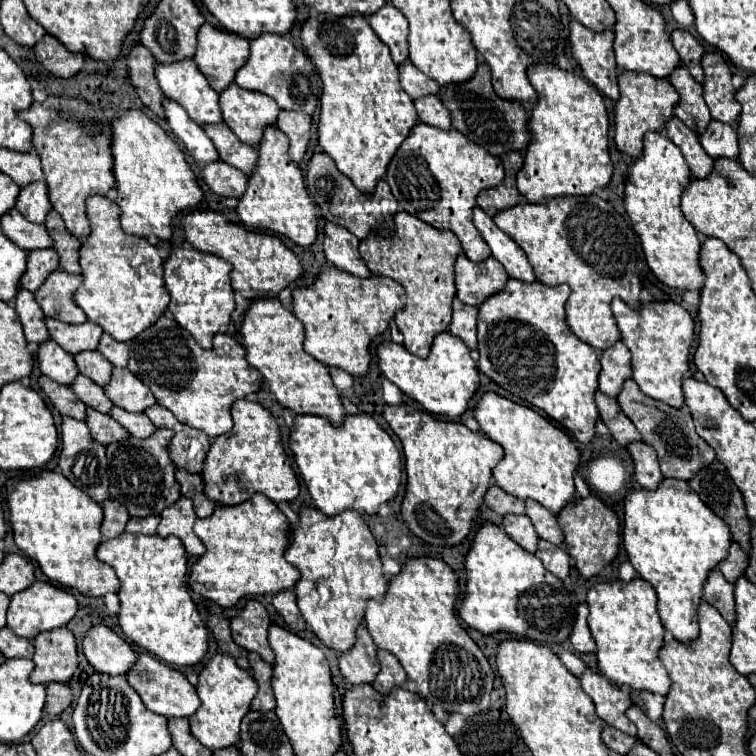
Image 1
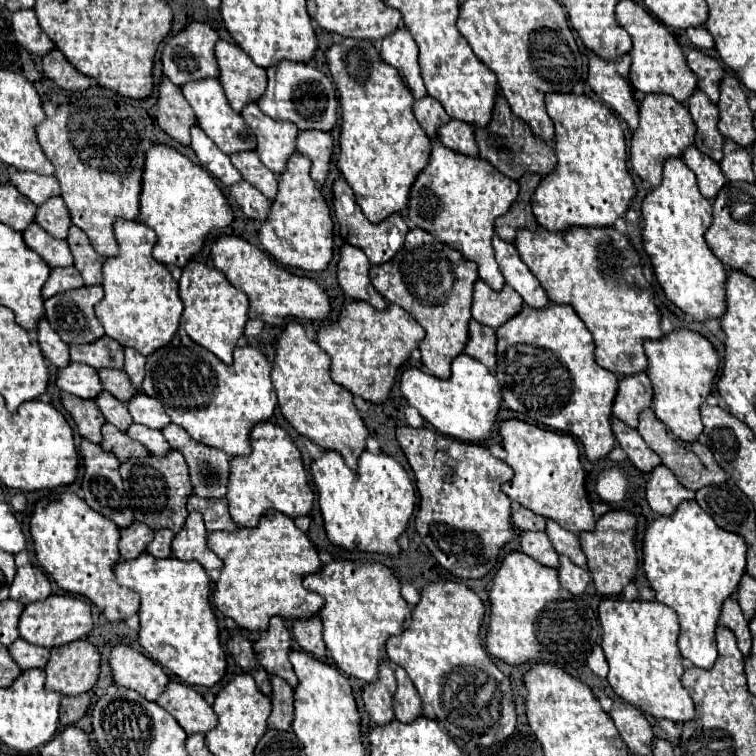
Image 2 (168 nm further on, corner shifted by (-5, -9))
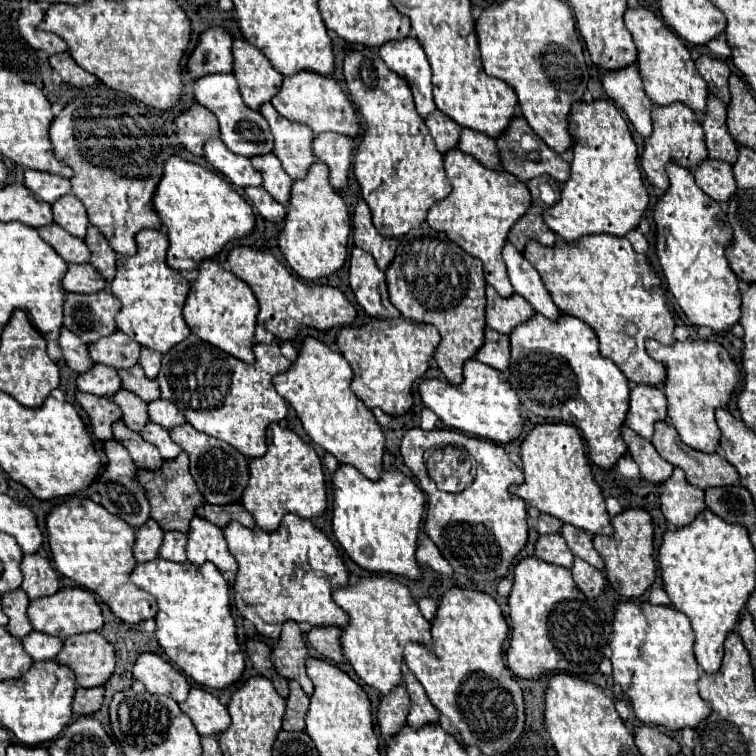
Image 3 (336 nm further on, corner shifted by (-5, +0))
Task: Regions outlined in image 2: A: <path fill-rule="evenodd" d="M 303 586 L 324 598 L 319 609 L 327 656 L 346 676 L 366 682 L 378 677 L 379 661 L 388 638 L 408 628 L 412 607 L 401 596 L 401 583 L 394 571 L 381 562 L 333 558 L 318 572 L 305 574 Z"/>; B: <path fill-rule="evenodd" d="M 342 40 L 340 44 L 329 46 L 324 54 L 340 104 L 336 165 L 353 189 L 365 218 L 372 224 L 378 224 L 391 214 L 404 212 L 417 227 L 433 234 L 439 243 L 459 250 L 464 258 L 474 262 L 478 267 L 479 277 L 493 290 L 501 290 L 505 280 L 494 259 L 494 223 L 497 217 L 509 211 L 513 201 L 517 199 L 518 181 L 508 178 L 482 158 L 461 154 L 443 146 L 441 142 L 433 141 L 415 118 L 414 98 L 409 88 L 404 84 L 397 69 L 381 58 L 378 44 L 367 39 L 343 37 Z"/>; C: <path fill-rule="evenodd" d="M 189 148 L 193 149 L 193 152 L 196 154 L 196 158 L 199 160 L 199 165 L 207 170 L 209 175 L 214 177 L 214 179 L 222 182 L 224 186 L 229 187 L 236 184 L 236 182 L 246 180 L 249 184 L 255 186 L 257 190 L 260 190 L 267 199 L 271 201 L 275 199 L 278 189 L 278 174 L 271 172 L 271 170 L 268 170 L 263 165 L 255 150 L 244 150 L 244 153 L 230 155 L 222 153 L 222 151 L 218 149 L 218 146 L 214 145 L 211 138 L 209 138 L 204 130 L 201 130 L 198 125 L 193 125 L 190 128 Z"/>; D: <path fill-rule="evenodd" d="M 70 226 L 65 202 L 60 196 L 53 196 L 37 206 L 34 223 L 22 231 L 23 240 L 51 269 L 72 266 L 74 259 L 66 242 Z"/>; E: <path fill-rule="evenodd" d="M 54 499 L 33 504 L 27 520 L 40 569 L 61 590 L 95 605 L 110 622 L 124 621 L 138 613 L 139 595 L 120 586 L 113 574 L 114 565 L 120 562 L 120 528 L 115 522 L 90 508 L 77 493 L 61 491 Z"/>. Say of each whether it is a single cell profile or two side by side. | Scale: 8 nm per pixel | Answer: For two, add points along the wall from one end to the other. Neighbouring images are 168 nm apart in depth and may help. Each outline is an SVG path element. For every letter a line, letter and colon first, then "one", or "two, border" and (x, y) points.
A: one
B: two, border (432, 140), (426, 163), (410, 186), (404, 212)
C: two, border (229, 155), (229, 161), (242, 179)
D: two, border (33, 223), (38, 224), (54, 237), (65, 239)
E: one

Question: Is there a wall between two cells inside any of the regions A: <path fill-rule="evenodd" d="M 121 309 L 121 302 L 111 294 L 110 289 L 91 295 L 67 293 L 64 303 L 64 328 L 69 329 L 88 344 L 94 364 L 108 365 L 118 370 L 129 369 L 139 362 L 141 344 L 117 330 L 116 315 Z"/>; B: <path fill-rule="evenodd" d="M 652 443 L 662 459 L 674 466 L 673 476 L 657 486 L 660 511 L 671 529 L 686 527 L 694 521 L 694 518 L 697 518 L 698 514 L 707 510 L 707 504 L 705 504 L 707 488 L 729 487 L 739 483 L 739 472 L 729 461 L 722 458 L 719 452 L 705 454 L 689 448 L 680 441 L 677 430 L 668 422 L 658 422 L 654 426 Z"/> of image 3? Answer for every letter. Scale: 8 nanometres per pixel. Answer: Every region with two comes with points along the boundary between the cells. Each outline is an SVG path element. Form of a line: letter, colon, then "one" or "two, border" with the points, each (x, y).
A: two, border (118, 330), (101, 336), (88, 344)
B: two, border (674, 467), (677, 466), (691, 484), (704, 490)

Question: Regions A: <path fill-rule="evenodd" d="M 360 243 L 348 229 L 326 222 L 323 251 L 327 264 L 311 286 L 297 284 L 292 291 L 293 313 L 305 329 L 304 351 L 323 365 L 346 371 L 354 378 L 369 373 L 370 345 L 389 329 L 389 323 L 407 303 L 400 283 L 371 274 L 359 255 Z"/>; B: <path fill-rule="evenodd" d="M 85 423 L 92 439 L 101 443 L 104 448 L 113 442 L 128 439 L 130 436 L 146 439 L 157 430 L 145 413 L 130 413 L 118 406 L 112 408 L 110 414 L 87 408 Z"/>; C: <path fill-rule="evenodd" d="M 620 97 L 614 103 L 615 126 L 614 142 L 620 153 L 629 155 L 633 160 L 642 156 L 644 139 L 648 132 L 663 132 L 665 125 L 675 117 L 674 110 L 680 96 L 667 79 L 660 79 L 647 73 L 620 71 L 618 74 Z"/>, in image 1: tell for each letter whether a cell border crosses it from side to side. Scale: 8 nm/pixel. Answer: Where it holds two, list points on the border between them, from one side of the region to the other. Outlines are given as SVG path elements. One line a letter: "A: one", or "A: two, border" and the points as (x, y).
A: two, border (327, 264), (349, 272), (353, 276), (371, 276)
B: two, border (108, 414), (120, 424), (130, 435)
C: one

